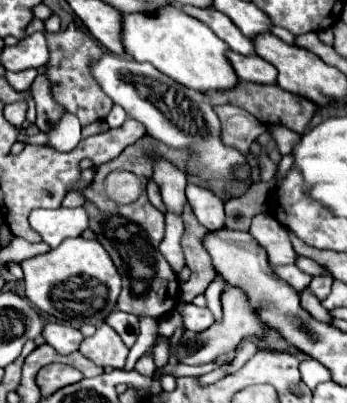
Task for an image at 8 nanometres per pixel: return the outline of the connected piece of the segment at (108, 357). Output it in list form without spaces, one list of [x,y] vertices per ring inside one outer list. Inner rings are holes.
[[[100,325],[92,337],[80,345],[80,353],[92,359],[100,367],[122,369],[126,365],[128,347],[120,341],[118,333],[110,325]]]

